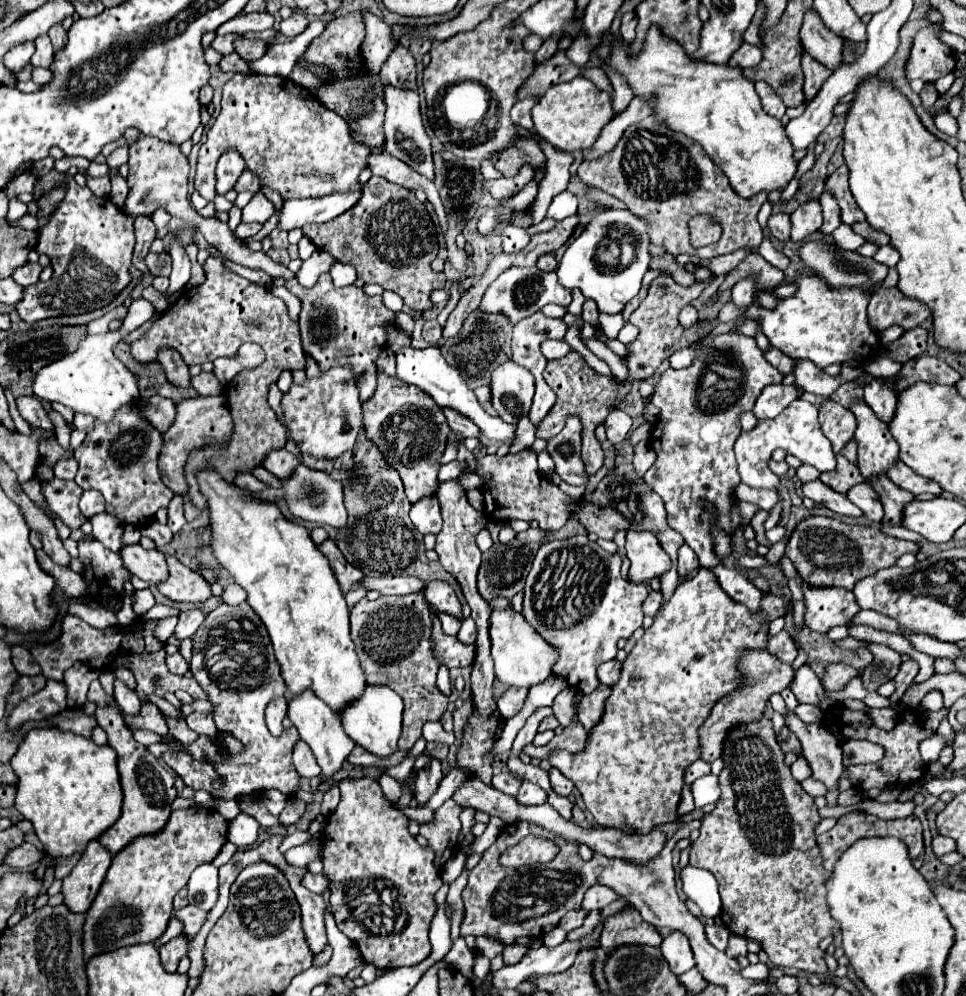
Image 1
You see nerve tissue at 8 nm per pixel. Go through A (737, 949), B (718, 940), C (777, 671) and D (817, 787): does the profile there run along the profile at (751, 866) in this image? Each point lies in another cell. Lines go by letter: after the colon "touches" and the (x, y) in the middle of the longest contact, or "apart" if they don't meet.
A: touches (739, 935)
B: touches (727, 928)
C: touches (736, 727)
D: touches (806, 791)

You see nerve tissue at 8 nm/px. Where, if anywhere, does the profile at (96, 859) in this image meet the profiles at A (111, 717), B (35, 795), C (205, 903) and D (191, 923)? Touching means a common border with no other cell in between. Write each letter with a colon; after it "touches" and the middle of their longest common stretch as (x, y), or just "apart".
A: touches (104, 847)
B: touches (87, 844)
C: apart
D: apart

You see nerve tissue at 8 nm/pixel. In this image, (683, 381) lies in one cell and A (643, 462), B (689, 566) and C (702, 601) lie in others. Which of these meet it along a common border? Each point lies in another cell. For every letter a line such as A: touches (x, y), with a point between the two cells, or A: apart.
A: touches (655, 458)
B: touches (694, 552)
C: touches (729, 595)

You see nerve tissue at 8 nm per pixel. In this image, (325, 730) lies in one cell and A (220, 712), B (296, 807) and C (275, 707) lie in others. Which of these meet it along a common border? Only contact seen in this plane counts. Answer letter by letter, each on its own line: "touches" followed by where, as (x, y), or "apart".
A: touches (297, 730)
B: apart
C: touches (287, 706)

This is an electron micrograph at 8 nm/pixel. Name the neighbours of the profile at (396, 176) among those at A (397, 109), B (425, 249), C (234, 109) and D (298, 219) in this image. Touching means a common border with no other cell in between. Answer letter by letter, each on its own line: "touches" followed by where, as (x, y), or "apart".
A: touches (408, 166)
B: touches (393, 182)
C: touches (366, 160)
D: apart

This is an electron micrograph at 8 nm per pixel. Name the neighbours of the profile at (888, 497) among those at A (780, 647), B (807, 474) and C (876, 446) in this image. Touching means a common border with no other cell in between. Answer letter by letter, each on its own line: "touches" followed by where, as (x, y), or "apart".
A: apart
B: apart
C: touches (878, 477)

